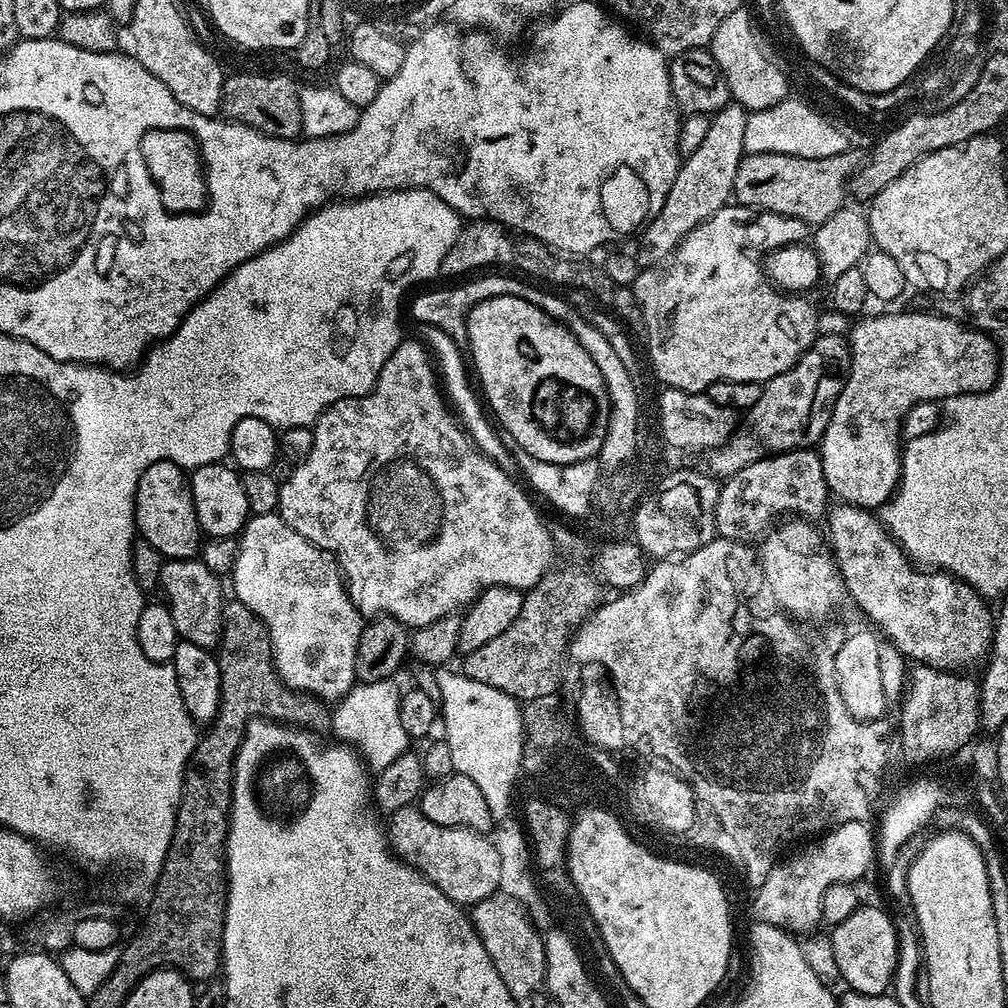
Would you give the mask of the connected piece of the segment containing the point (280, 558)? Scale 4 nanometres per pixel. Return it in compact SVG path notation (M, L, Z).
M276 512L252 516L238 539L240 549L230 574L230 581L236 587L234 596L247 608L254 610L254 614L266 626L277 674L287 688L317 696L325 702L338 702L357 683L354 654L358 650L362 617L348 596L335 559L324 549L312 545L297 530L292 530Z

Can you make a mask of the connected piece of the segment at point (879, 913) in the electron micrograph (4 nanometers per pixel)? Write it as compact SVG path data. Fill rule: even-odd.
M861 906L846 922L831 929L834 959L840 971L840 980L848 983L854 992L882 996L889 991L888 983L896 972L896 928L880 908Z

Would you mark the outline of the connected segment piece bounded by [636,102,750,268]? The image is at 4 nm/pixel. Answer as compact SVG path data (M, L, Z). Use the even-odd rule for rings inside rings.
M730 102L711 117L704 137L692 153L683 157L674 186L666 194L666 202L655 218L648 221L641 231L641 249L636 259L641 267L655 267L665 263L676 251L690 230L712 217L718 210L728 207L734 196L734 174L738 174L740 161L744 159L746 122L750 113L742 105Z

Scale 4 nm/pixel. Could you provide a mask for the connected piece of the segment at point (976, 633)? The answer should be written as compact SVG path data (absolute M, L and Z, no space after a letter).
M836 502L829 507L826 513L826 521L828 520L828 532L826 528L826 540L830 545L830 555L840 571L840 576L844 582L844 592L847 595L852 595L852 600L884 631L883 639L889 644L893 644L900 652L900 655L907 658L909 661L916 664L928 664L931 668L942 668L946 672L954 672L957 670L968 670L971 664L976 664L985 659L989 655L992 646L992 634L994 631L994 616L993 613L988 613L985 597L979 596L973 588L968 584L963 584L957 580L955 576L949 576L947 572L939 570L921 570L913 565L909 560L908 555L902 551L900 545L896 543L896 539L888 533L887 528L869 509L856 508L852 504Z

